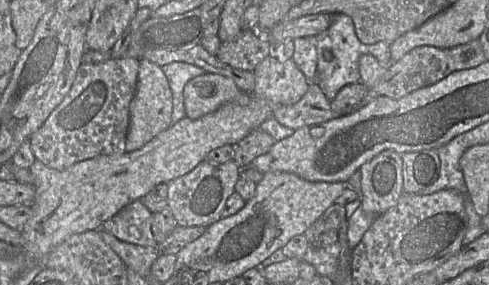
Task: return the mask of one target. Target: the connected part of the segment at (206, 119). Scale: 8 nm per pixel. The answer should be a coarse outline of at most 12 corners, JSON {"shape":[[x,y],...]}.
{"shape":[[274,52],[255,85],[142,148],[35,160],[23,251],[40,263],[292,105],[311,81]]}

